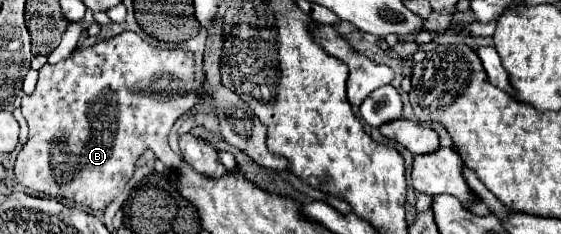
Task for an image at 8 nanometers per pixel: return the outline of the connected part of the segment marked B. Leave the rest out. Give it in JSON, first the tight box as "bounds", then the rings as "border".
{"bounds":[17,31,193,209],"border":[[[123,31],[115,37],[95,43],[87,49],[75,49],[71,57],[57,65],[45,63],[39,69],[39,81],[31,95],[21,101],[23,117],[29,125],[29,139],[17,153],[17,181],[33,195],[67,199],[69,203],[105,209],[111,205],[129,179],[133,177],[135,161],[151,147],[157,147],[157,157],[169,169],[177,169],[181,159],[165,149],[165,137],[173,123],[193,109],[193,55],[185,49],[159,49],[143,41],[137,33]]]}

